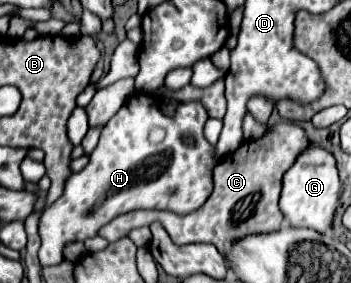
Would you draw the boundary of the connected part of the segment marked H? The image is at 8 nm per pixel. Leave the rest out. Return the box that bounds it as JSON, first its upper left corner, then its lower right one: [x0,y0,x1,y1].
[39,92,220,264]

